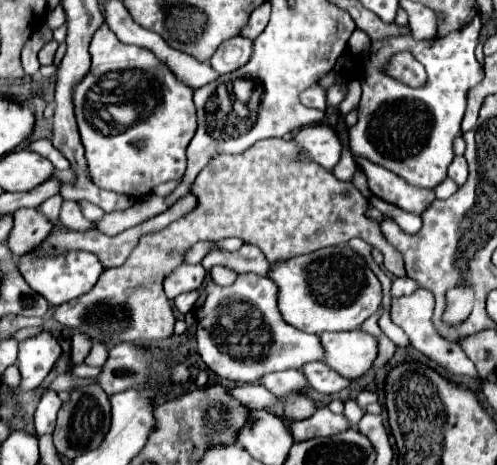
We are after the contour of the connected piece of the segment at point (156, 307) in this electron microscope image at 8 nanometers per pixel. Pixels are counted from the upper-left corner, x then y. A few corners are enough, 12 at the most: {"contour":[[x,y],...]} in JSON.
{"contour":[[296,140],[216,156],[192,214],[52,320],[108,348],[174,334],[162,282],[200,240],[284,262],[366,240],[368,200]]}

